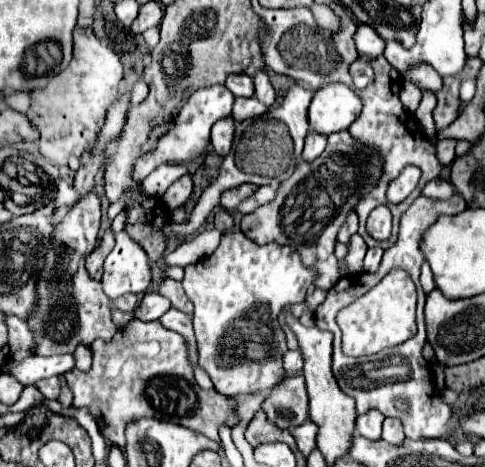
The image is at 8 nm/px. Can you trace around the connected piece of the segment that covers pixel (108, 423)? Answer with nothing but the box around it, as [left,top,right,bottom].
[35,319,237,449]

